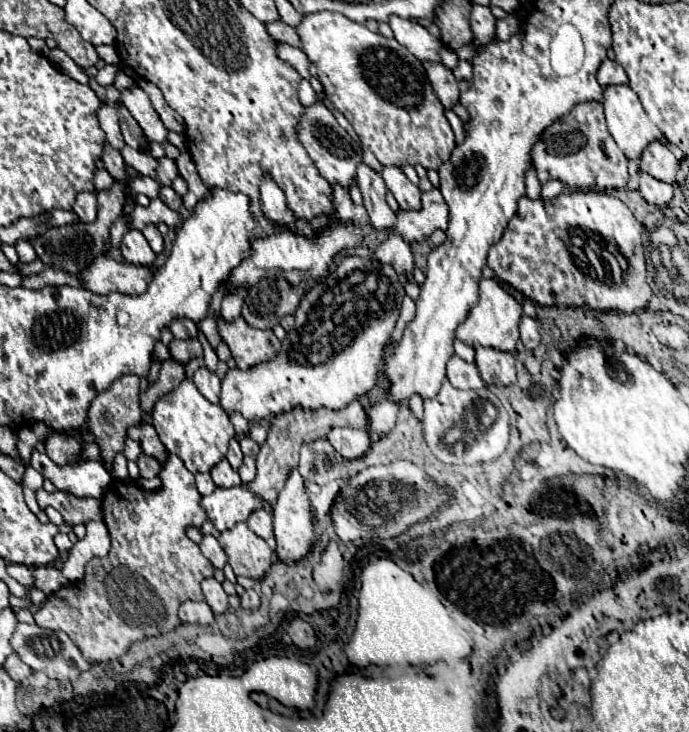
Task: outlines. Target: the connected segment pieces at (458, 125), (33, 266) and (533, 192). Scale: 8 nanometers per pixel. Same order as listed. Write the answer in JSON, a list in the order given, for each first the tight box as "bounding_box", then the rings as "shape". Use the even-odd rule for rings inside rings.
[{"bounding_box":[445,111,465,143],"shape":[[[445,111],[445,117],[447,117],[447,121],[449,121],[449,125],[451,125],[453,133],[455,133],[455,141],[457,143],[463,141],[463,137],[465,137],[465,133],[463,133],[463,121],[455,113],[451,113],[451,111]]]},{"bounding_box":[17,259,47,277],"shape":[[[37,259],[37,261],[33,261],[33,263],[19,263],[19,265],[17,265],[19,273],[21,273],[21,275],[27,275],[27,277],[41,273],[45,267],[47,267],[47,265],[45,265],[41,259]]]},{"bounding_box":[525,167,541,197],"shape":[[[533,167],[527,171],[525,185],[527,185],[527,193],[525,193],[527,197],[539,197],[541,195],[541,181],[537,179],[537,173]]]}]

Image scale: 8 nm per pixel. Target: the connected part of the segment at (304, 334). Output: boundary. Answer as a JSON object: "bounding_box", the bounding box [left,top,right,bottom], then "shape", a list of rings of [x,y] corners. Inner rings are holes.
{"bounding_box":[219,257,403,421],"shape":[[[345,257],[327,279],[321,279],[307,291],[295,313],[295,329],[289,331],[289,337],[283,341],[283,347],[275,361],[251,367],[247,371],[227,371],[221,383],[223,387],[219,407],[227,415],[241,413],[247,421],[271,419],[297,407],[305,411],[315,411],[321,407],[337,411],[347,407],[355,397],[365,395],[375,385],[377,367],[383,359],[383,345],[391,337],[391,331],[397,323],[403,297],[403,283],[391,265],[379,265],[377,261],[361,257]]]}

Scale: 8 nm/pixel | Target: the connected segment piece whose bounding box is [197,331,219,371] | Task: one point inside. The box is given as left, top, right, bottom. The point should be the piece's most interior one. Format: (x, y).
(210, 356)

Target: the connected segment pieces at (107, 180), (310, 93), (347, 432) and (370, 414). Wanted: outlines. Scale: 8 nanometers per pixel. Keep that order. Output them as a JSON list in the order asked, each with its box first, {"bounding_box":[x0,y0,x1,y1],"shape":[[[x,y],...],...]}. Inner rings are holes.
[{"bounding_box":[93,169,113,191],"shape":[[[101,169],[101,171],[95,171],[95,177],[93,177],[93,185],[95,185],[95,191],[101,191],[101,189],[109,189],[113,183],[113,177]]]},{"bounding_box":[297,79,317,107],"shape":[[[305,79],[299,83],[297,95],[299,95],[299,101],[301,101],[301,105],[303,105],[303,107],[309,107],[309,105],[313,105],[313,103],[317,101],[317,95],[315,95],[315,91],[311,89],[309,81],[305,81]]]},{"bounding_box":[327,429,369,459],"shape":[[[331,429],[331,433],[327,435],[327,441],[345,457],[345,459],[357,459],[361,457],[369,445],[369,433],[367,429]]]},{"bounding_box":[367,399,400,441],"shape":[[[386,399],[369,407],[369,411],[367,411],[367,429],[369,429],[373,441],[383,439],[395,427],[397,411],[400,408],[400,403],[393,403]]]}]

